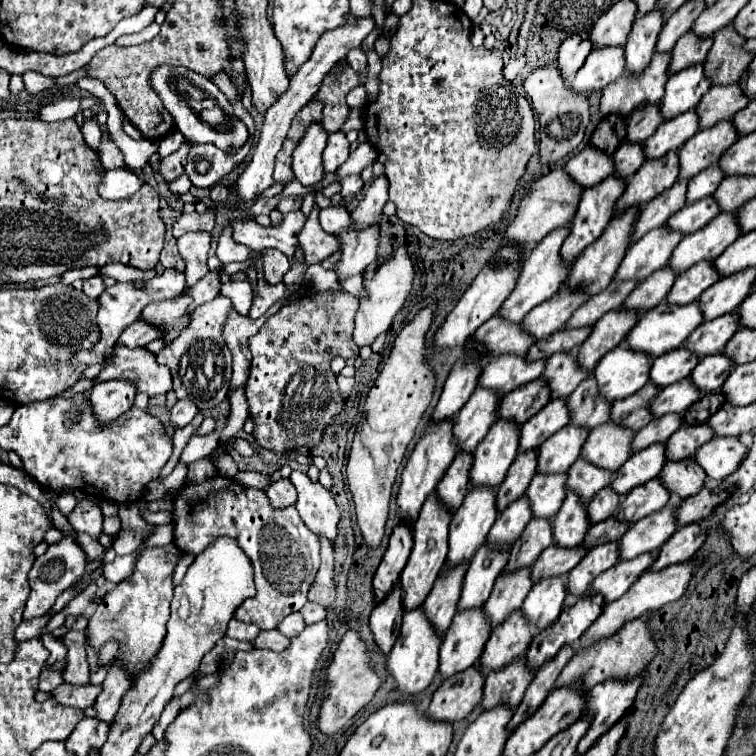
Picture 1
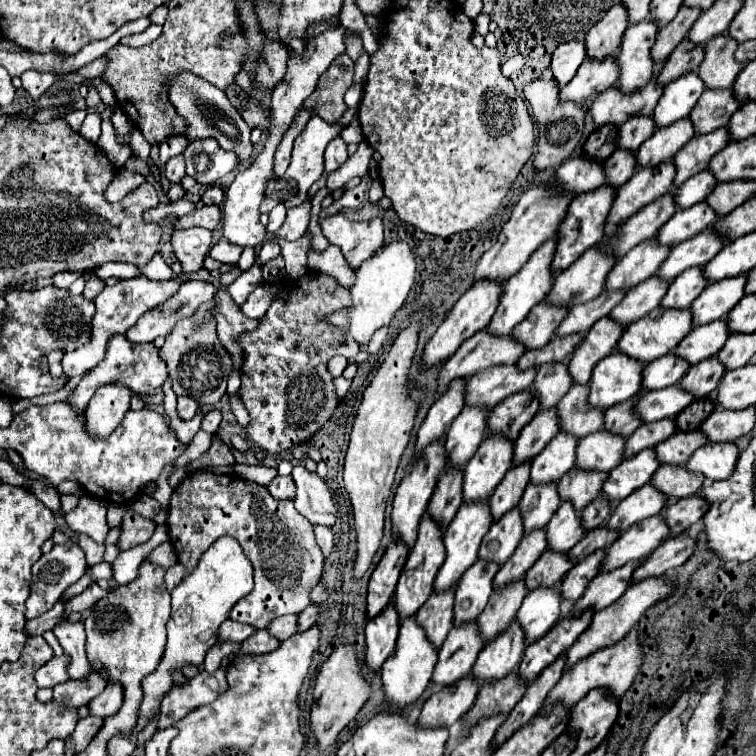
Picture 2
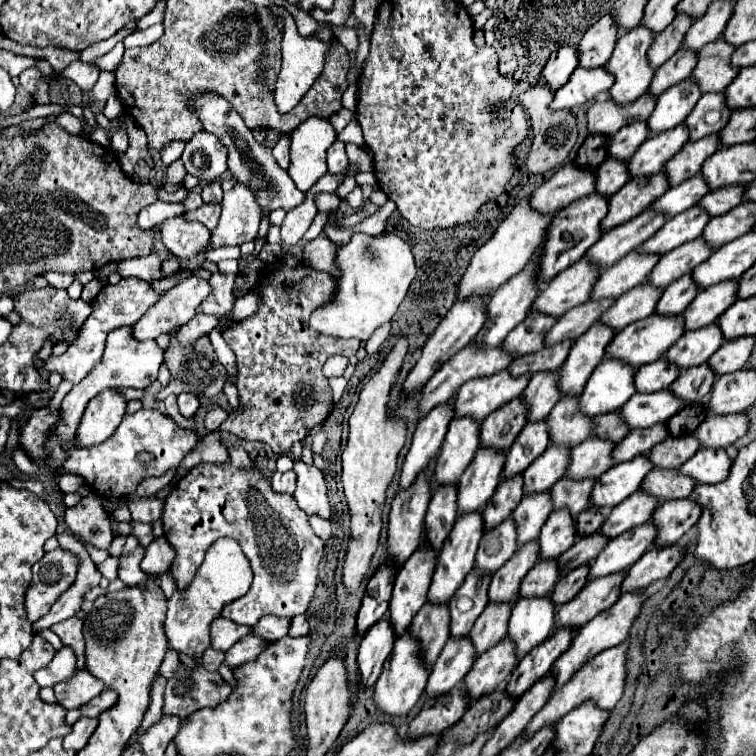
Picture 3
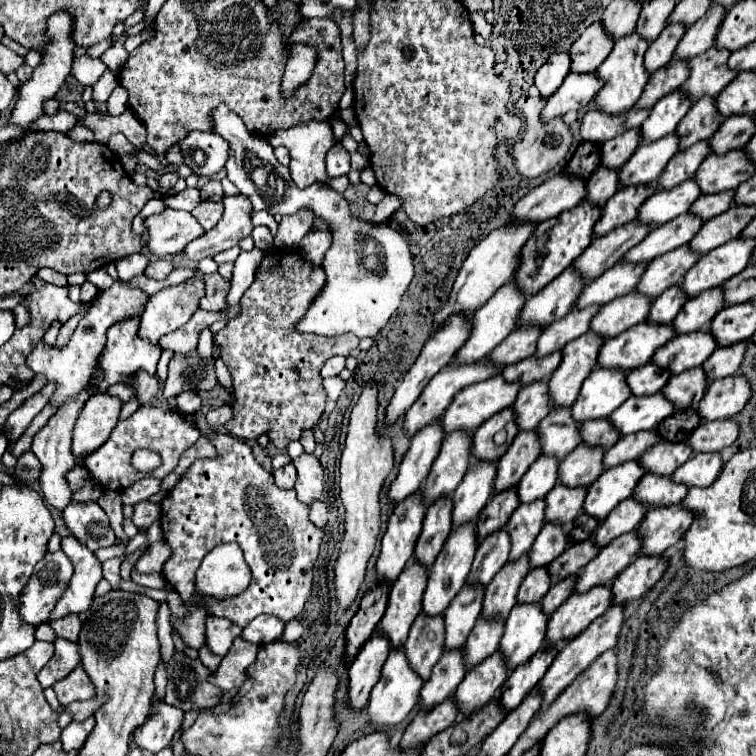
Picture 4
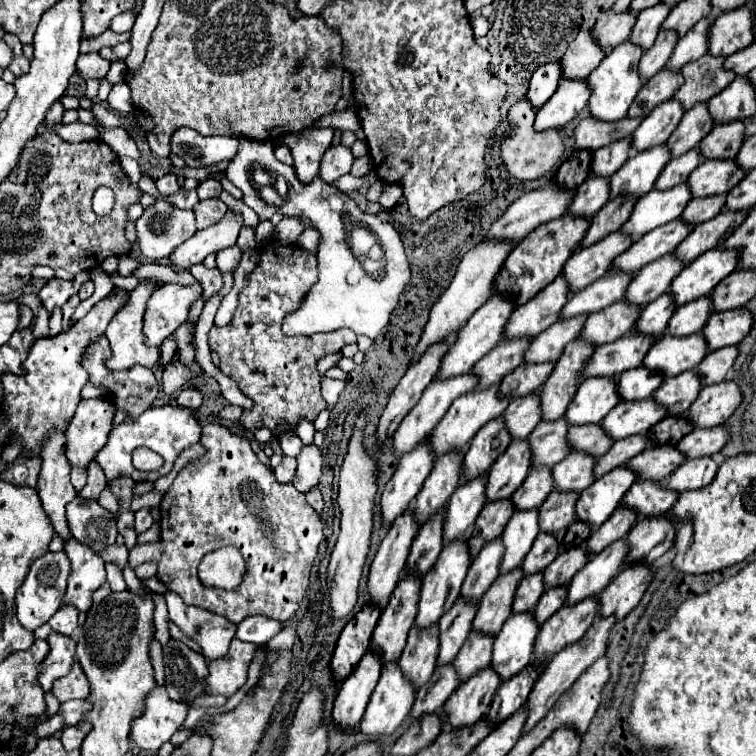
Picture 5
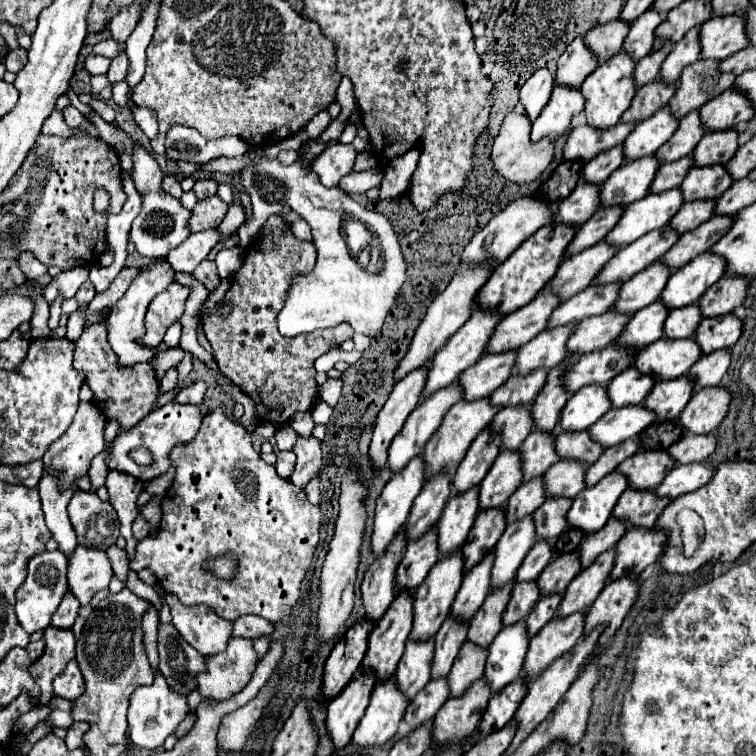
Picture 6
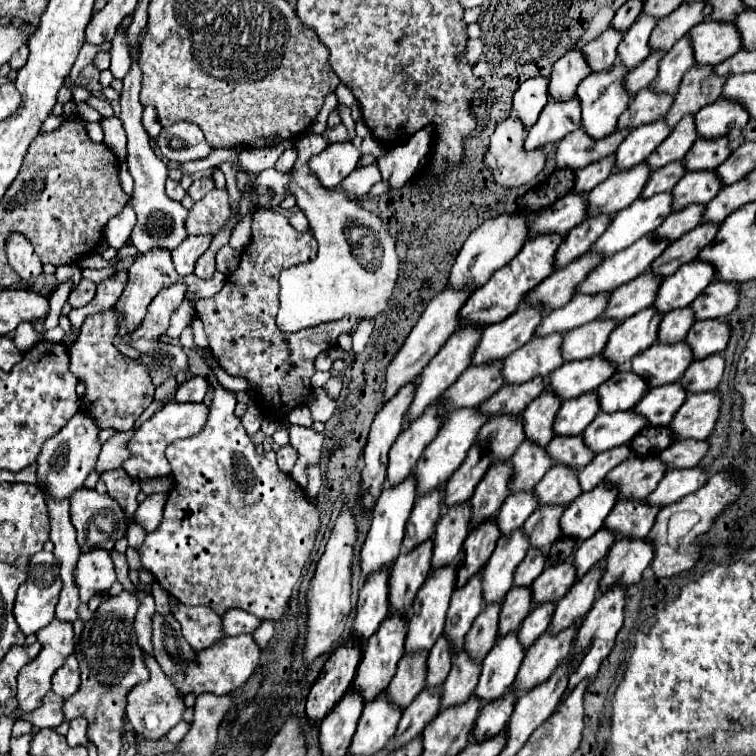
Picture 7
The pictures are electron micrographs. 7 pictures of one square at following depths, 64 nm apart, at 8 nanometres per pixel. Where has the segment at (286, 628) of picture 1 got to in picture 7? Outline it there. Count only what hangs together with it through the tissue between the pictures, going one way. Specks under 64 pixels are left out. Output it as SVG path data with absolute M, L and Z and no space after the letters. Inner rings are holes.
M232 610L224 614L222 624L228 636L238 636L238 634L252 634L262 624L262 620L240 610Z

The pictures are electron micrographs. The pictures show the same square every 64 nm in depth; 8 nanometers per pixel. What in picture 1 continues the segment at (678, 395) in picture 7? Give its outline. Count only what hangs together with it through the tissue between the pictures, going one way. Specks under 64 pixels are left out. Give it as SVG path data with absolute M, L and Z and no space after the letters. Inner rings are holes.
M718 352L714 356L704 356L692 370L690 378L702 392L716 392L722 388L732 368L734 362L724 352Z

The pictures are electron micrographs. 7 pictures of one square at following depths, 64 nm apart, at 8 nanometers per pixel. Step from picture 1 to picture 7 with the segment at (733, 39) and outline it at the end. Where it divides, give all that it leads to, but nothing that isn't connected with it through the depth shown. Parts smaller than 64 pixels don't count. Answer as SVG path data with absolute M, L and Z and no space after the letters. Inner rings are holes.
M694 64L684 74L680 88L674 96L674 104L666 114L668 126L674 128L686 114L696 114L702 106L716 102L722 94L724 82L726 82L726 76L714 74L714 68L710 64L706 66Z

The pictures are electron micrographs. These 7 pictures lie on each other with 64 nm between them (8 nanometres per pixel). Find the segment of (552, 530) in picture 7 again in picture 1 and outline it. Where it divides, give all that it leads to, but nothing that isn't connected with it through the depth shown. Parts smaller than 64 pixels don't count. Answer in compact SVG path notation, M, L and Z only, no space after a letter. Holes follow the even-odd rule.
M578 458L568 470L568 490L574 490L584 502L592 500L600 488L606 488L612 480L612 472L604 468L596 468L586 460Z

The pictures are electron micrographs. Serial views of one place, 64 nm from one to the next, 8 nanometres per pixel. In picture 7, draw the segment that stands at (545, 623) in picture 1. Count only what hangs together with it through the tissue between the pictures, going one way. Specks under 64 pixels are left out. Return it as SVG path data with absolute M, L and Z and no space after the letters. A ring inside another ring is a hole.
M508 632L494 642L492 650L482 662L480 682L476 686L476 694L482 698L482 702L500 698L508 686L514 684L524 652L526 648L520 646L518 632Z

